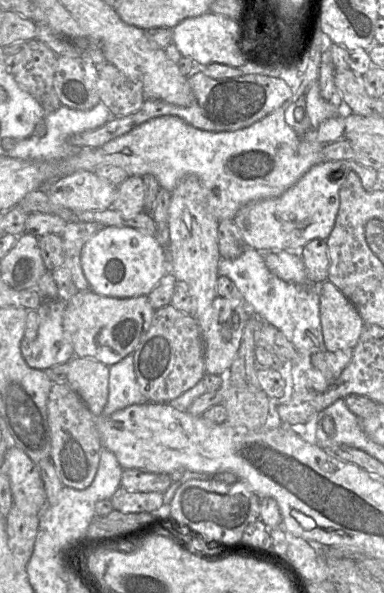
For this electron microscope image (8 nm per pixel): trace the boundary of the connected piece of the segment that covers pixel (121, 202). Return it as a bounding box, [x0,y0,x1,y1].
[110,176,146,219]

